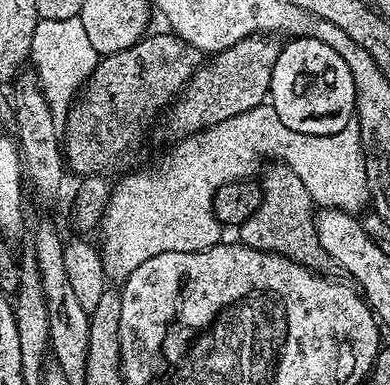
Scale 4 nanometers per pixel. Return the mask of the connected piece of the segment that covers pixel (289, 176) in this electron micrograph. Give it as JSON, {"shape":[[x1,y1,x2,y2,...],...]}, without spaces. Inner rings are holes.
{"shape":[[272,163,268,166,260,190,260,206,250,219,238,226,239,240,249,249,262,249,266,253,289,257,307,269,327,270,330,258,316,234,314,202,310,191,306,191,306,183,302,183,302,179,285,165]]}

